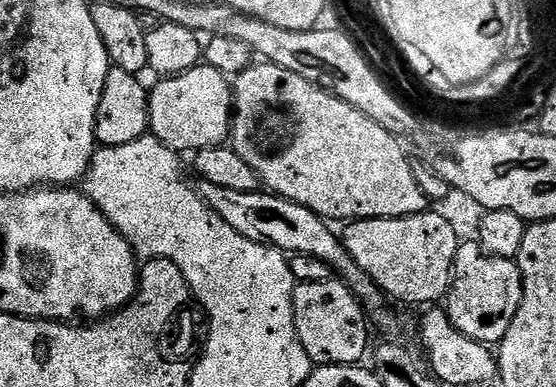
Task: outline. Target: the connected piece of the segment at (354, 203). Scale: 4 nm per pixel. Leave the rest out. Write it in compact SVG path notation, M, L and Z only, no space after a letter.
M254 62L241 74L235 77L232 84L232 131L230 133L230 146L258 174L261 185L267 191L278 195L283 200L294 202L298 206L306 206L314 214L324 217L325 221L340 220L339 222L351 222L354 220L377 220L378 218L398 218L399 216L413 216L419 212L427 212L430 202L426 194L422 194L422 186L414 178L412 160L404 153L401 141L387 132L378 122L370 122L362 110L358 110L353 104L346 103L332 92L320 88L314 82L306 82L306 78L294 74L290 70L282 70L282 66L274 66L267 62Z

